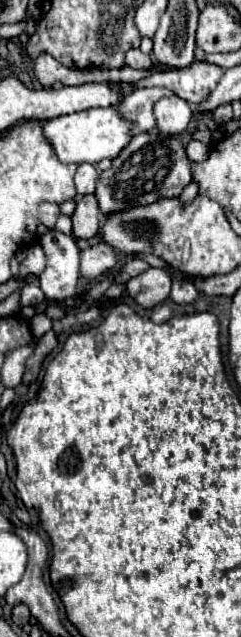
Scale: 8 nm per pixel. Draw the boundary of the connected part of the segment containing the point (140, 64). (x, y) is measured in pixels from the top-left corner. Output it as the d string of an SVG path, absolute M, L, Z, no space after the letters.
M130 49L126 53L126 65L132 67L132 69L152 69L154 67L150 55L142 53L140 49Z

